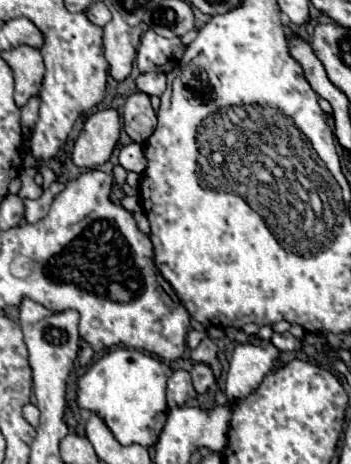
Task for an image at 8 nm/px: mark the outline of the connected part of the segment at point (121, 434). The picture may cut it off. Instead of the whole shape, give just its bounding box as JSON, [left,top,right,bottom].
[77,348,171,446]

